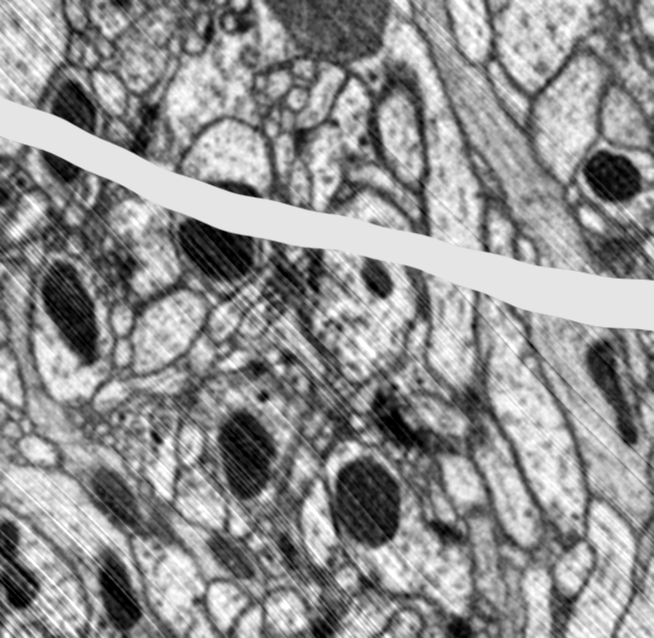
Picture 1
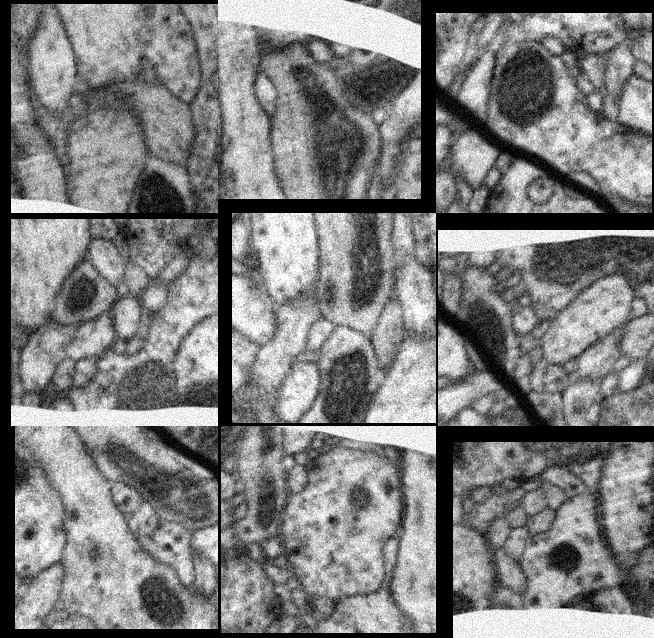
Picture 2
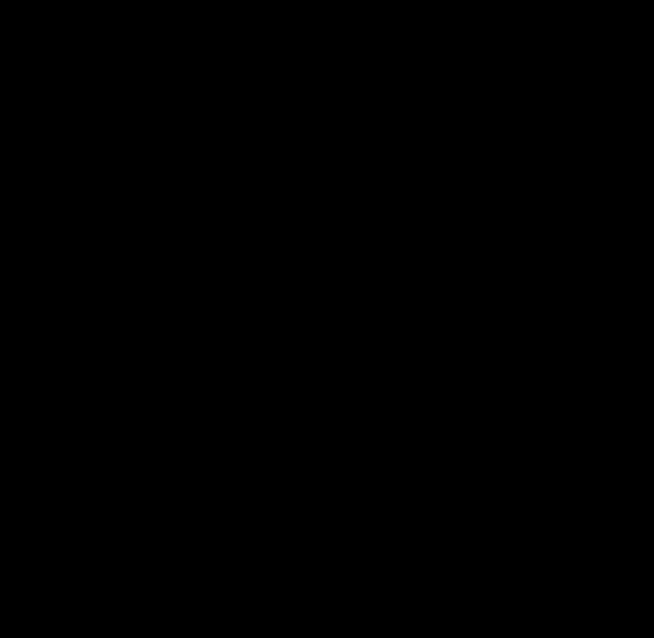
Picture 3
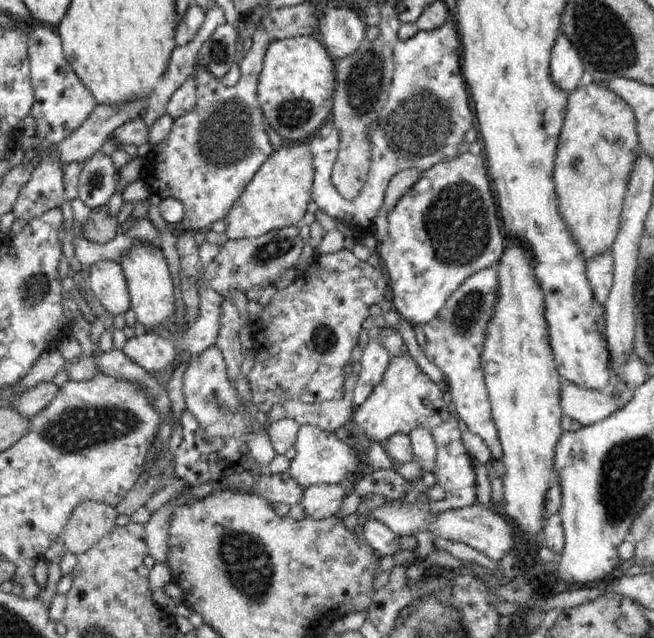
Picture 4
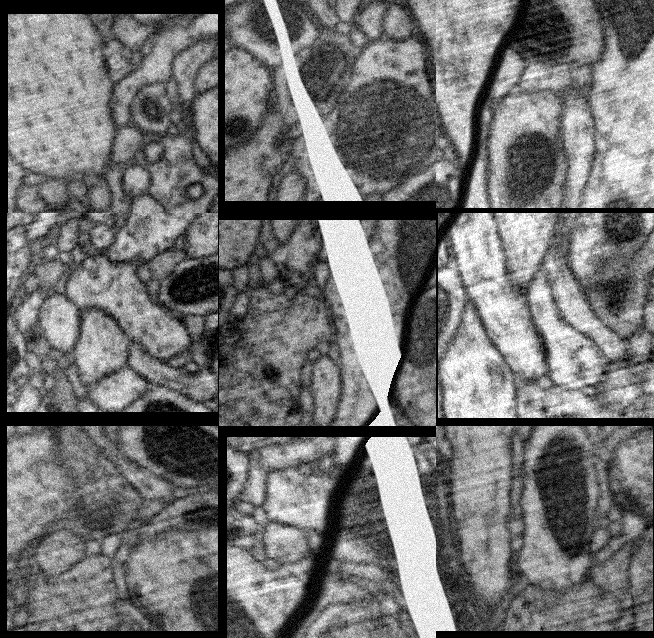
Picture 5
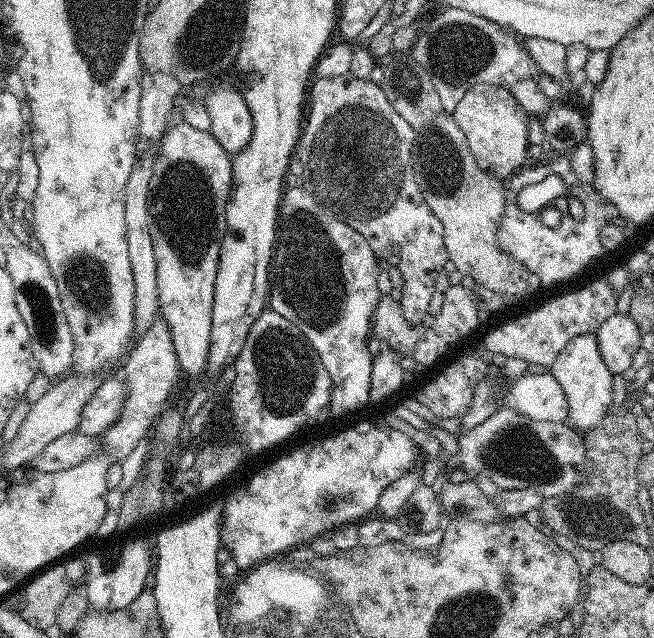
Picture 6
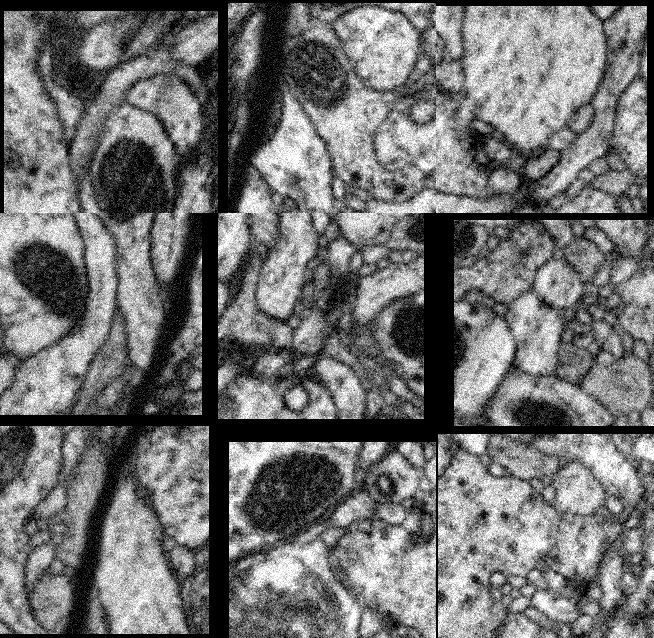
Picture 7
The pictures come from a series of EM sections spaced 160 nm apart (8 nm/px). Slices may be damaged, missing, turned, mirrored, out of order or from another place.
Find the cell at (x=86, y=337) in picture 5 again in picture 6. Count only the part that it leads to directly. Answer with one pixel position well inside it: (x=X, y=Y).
(x=588, y=383)

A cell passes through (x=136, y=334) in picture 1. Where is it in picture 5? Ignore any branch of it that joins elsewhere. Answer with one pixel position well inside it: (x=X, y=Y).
(x=229, y=230)

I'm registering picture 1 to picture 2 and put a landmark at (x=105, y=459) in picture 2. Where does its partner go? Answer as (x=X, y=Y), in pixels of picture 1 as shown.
(x=119, y=519)

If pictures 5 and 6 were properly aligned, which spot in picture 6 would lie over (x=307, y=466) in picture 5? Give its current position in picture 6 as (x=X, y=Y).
(x=387, y=433)

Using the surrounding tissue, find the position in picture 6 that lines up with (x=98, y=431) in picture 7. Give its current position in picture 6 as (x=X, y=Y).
(x=155, y=481)

